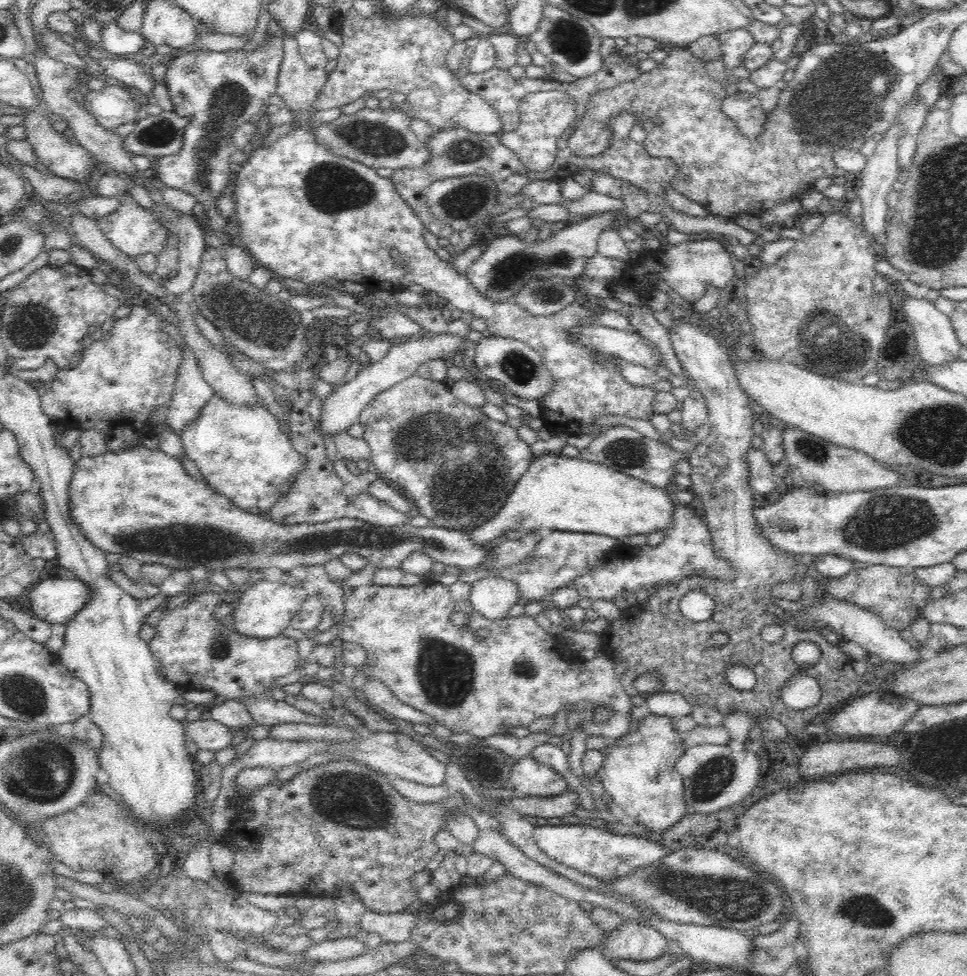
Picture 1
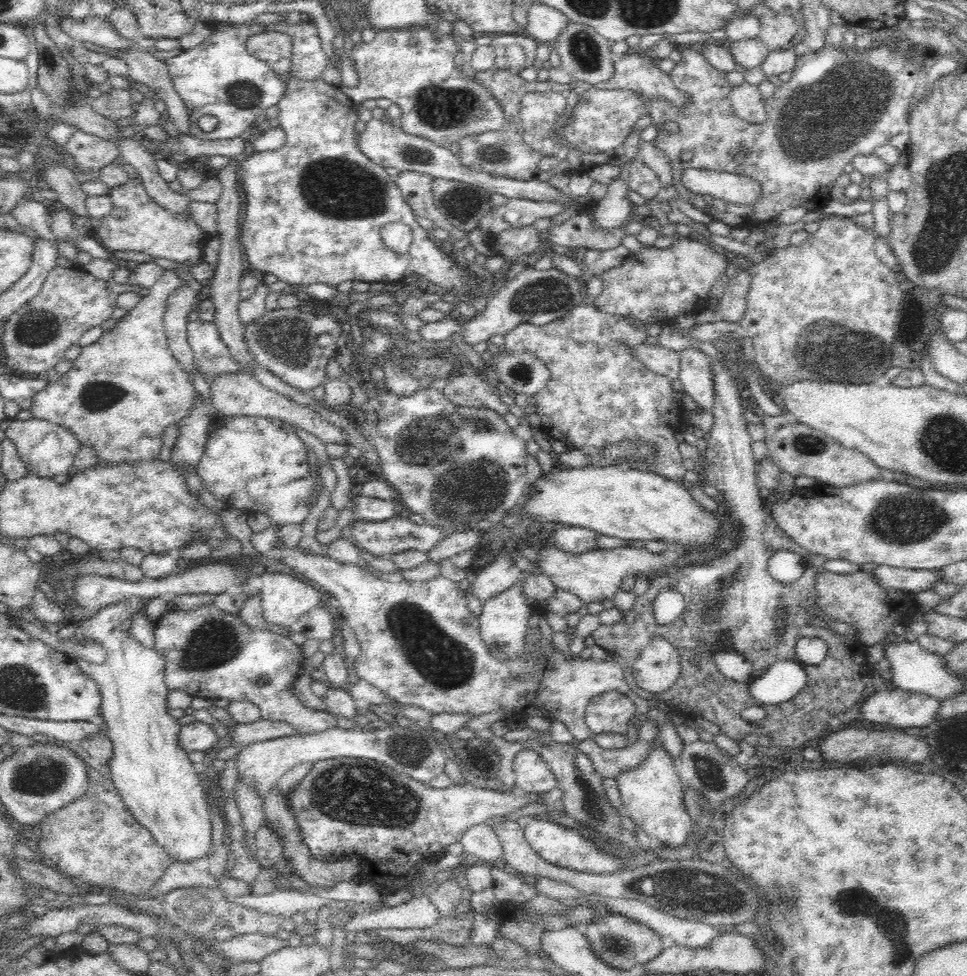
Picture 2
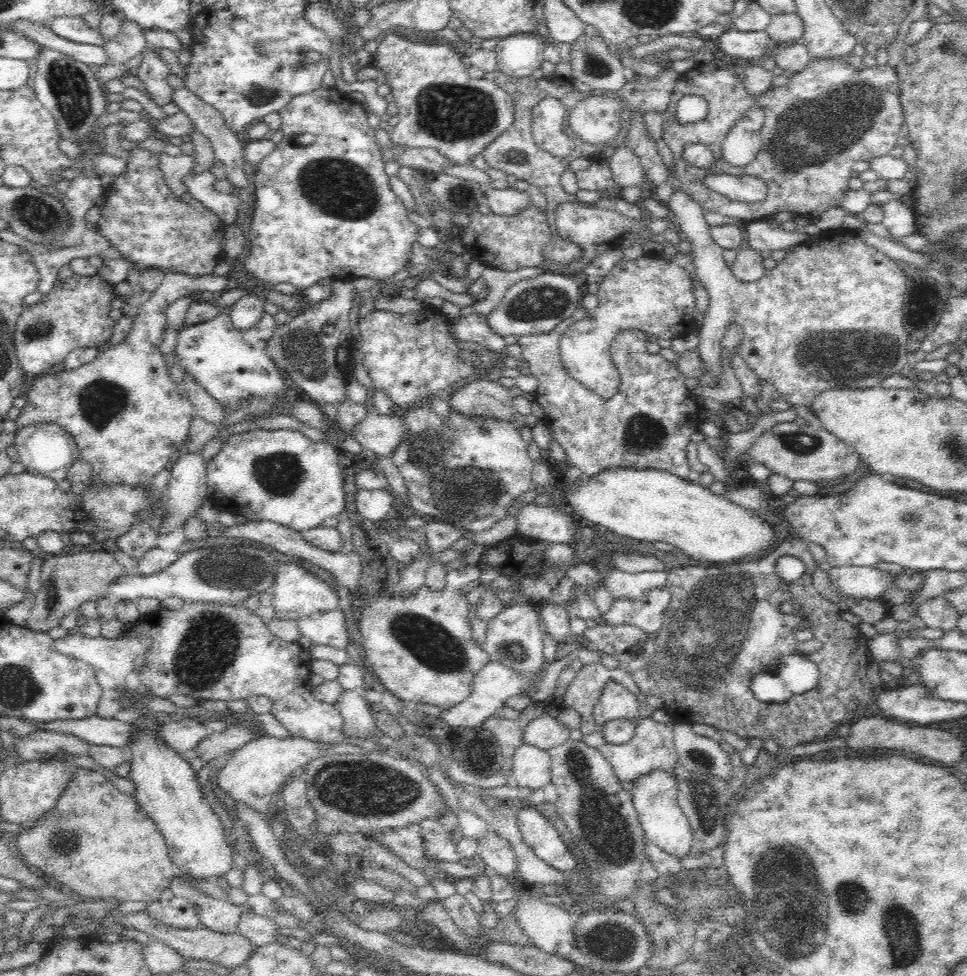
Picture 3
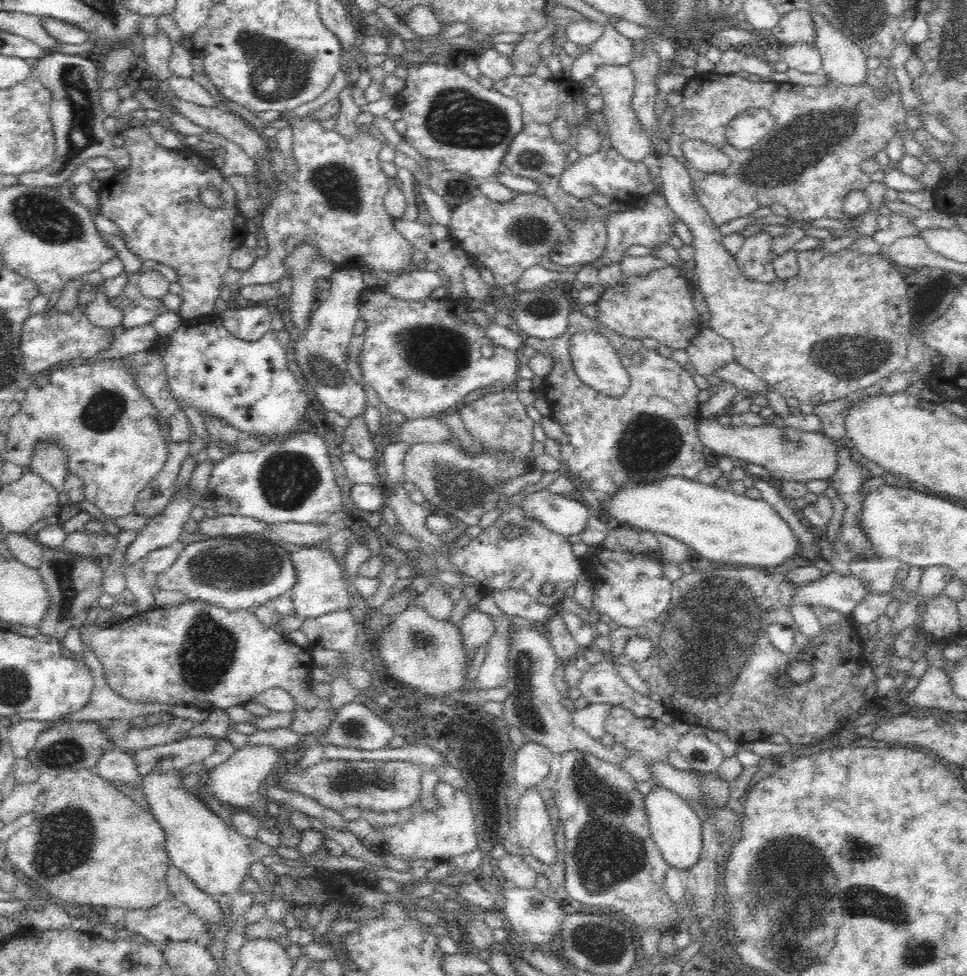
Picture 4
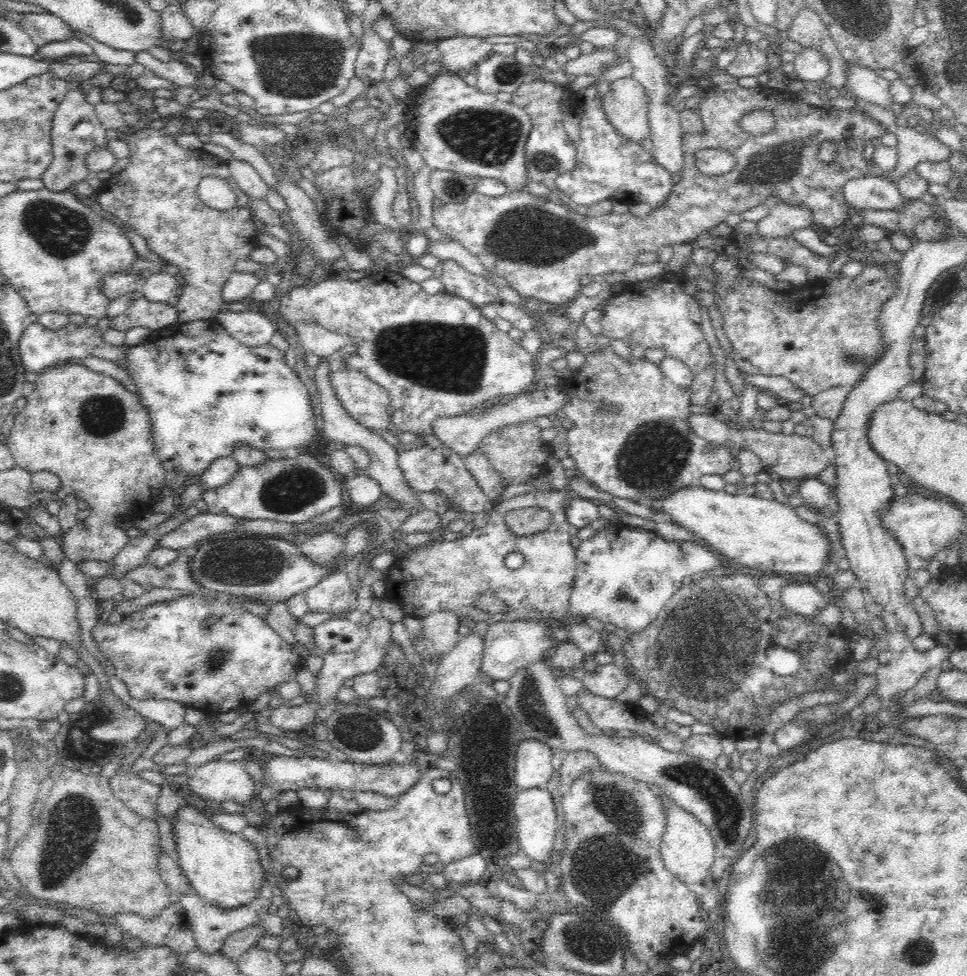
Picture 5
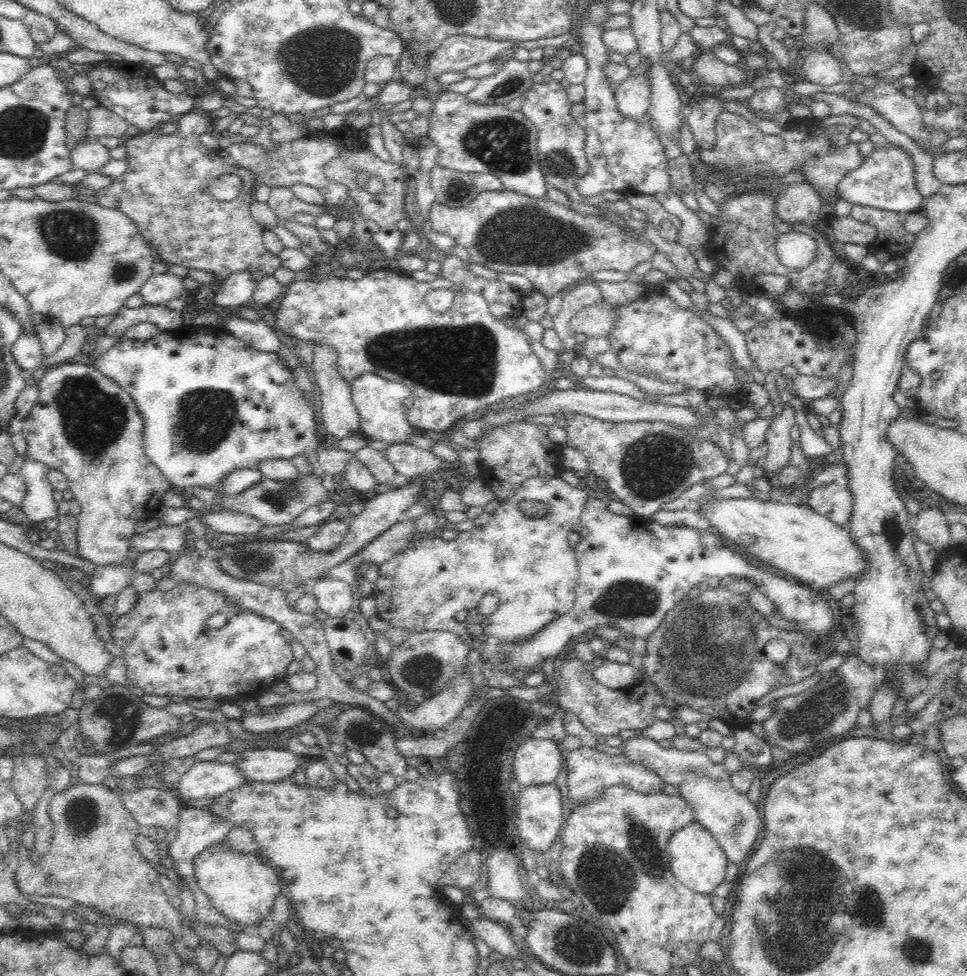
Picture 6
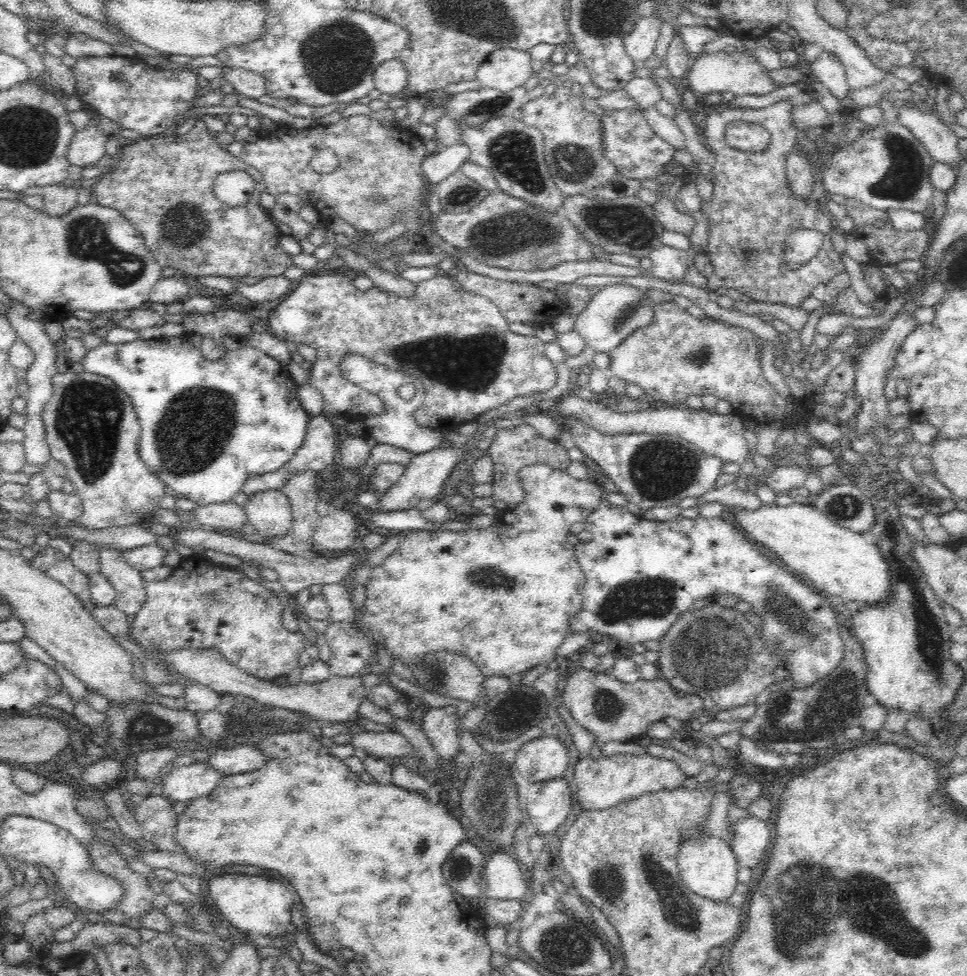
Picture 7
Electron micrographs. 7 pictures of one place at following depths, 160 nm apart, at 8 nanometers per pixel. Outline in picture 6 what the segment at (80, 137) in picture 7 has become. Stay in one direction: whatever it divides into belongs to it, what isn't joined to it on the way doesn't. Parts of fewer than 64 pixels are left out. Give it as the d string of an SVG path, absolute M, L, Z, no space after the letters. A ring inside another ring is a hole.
M88 134L82 140L78 140L70 151L72 168L85 170L89 173L98 170L98 168L104 166L110 160L110 150L106 149L98 141L96 135L92 134Z

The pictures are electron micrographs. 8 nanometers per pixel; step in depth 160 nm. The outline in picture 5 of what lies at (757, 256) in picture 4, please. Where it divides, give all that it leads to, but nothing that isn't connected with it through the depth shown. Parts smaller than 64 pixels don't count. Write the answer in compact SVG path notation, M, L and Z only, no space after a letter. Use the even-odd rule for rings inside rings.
M781 202L758 222L760 237L777 238L792 235L797 230L814 228L814 213L810 207Z

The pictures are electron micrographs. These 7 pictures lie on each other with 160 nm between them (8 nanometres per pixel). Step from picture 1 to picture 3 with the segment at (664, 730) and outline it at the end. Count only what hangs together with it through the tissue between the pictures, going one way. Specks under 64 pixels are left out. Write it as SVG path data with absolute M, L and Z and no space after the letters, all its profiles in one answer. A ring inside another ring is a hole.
M657 770L639 778L631 793L635 809L640 816L640 825L642 825L646 842L651 842L678 860L690 855L694 831L677 801L676 779L671 774Z

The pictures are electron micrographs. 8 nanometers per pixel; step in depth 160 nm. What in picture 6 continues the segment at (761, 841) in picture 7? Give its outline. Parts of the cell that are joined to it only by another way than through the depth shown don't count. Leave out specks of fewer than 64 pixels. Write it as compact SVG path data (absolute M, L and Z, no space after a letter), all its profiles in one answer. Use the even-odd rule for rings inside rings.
M630 738L621 747L630 761L644 763L657 770L664 782L680 788L679 795L695 810L699 825L712 834L729 862L740 864L742 860L746 862L749 859L763 830L764 820L750 799L732 787L731 774L726 772L723 765L712 763L704 751L685 752L675 747L664 748L660 743L646 738Z

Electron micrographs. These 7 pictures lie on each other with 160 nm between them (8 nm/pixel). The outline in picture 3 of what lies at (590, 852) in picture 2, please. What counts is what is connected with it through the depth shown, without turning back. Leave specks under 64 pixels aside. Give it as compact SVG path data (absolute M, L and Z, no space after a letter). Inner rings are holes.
M532 805L517 810L515 818L519 829L520 841L524 841L539 859L542 859L548 866L560 871L563 874L574 872L577 868L576 857L568 852L564 841L559 837L555 826L550 824L544 816Z

